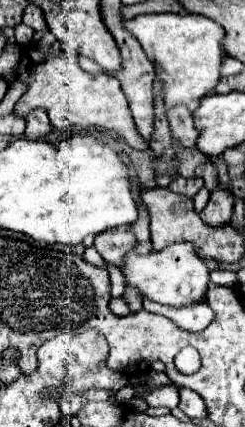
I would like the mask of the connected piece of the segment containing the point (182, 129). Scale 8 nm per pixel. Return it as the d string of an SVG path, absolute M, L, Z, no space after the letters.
M177 105L171 107L167 111L167 119L171 125L171 133L173 137L185 145L185 147L193 147L199 139L199 131L195 129L195 121L193 121L193 113L185 107L185 105Z

